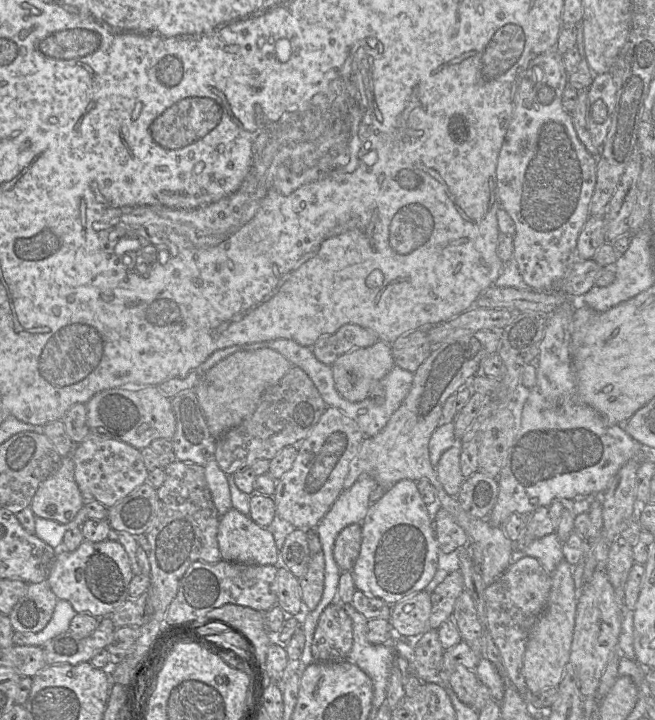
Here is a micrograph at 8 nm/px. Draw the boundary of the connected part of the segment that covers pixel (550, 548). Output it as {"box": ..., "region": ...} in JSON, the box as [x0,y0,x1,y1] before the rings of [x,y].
{"box":[510,532,564,573],"region":[[[556,532],[548,534],[535,539],[522,551],[514,550],[510,562],[511,564],[516,563],[525,556],[536,558],[548,572],[553,573],[564,559],[563,543]]]}

